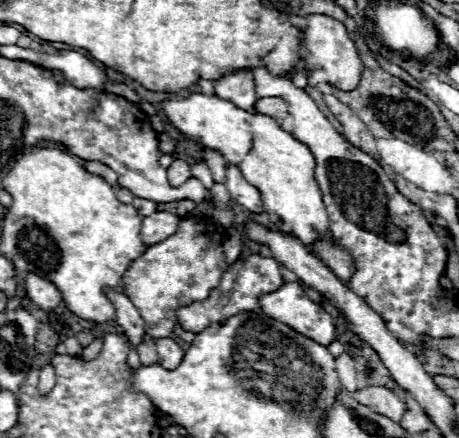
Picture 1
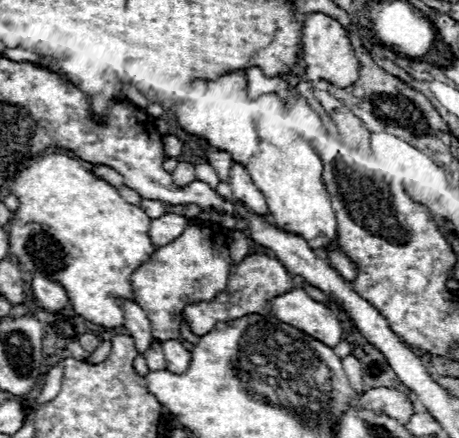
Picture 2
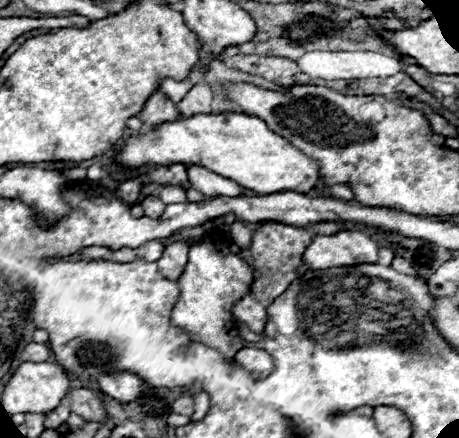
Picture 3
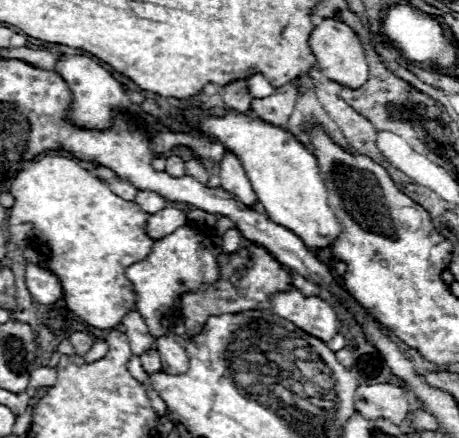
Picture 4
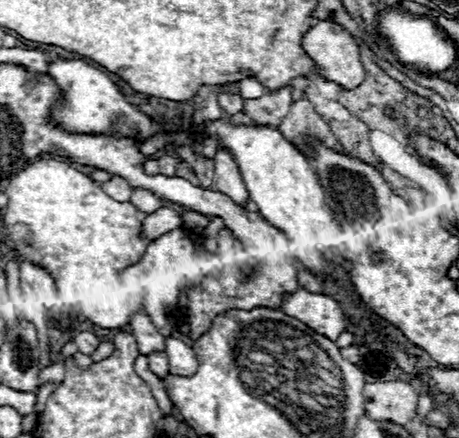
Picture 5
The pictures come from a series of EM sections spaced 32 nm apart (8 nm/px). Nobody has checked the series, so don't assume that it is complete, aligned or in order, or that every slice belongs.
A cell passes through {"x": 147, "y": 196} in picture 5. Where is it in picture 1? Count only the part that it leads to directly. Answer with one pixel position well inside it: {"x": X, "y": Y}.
{"x": 146, "y": 207}

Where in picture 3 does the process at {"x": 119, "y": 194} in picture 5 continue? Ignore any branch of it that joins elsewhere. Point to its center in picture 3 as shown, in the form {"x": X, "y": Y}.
{"x": 125, "y": 255}

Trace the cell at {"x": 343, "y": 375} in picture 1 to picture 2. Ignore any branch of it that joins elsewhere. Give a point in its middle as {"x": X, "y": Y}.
{"x": 353, "y": 369}

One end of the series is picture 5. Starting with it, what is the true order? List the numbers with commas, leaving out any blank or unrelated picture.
5, 4, 3, 2, 1

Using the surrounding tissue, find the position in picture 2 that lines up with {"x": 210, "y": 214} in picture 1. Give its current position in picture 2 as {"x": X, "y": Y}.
{"x": 216, "y": 217}

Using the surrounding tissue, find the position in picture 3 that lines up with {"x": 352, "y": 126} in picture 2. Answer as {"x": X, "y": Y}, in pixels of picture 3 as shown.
{"x": 278, "y": 69}

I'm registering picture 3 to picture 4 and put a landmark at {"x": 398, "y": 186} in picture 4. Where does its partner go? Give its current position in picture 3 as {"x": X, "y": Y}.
{"x": 344, "y": 92}

